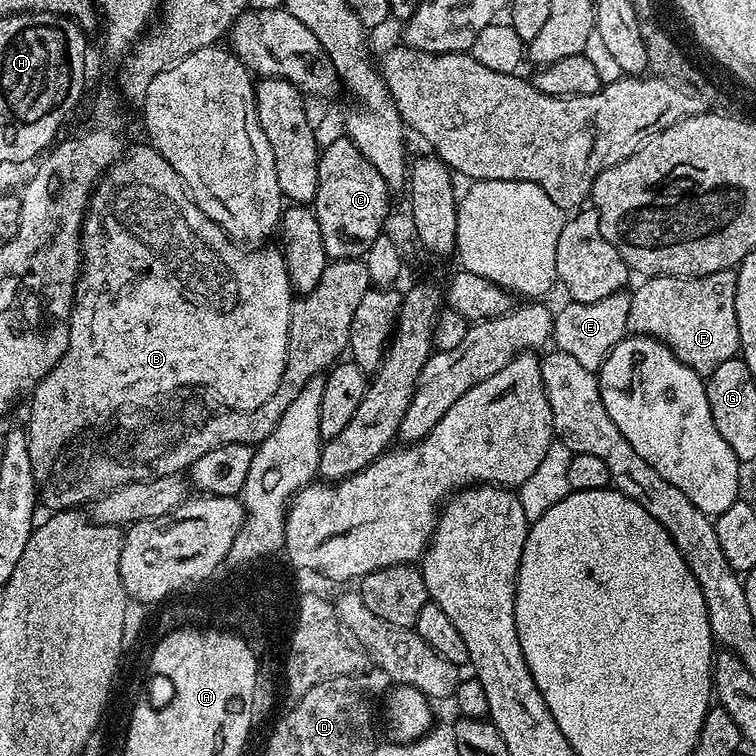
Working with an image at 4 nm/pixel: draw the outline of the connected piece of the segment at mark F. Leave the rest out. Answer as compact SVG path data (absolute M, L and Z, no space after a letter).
M733 269L705 276L649 276L639 281L630 302L629 333L660 340L682 363L707 378L722 362L740 351L738 314L734 310L736 274Z

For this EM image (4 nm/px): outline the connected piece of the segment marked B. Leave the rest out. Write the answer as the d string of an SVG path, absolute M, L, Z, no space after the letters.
M147 143L140 144L123 153L120 159L101 176L92 189L92 199L88 201L88 211L84 214L84 228L80 231L80 255L82 263L80 276L76 279L76 296L72 299L72 317L68 323L68 345L62 357L42 378L42 382L31 393L32 405L28 408L28 449L30 466L37 481L48 479L57 460L65 448L81 434L87 433L91 424L96 424L107 412L124 408L127 404L144 404L147 400L156 400L167 392L172 392L176 384L205 384L220 395L219 403L235 412L253 412L262 406L278 390L286 366L288 353L288 331L292 317L294 293L286 270L284 253L279 247L260 246L249 250L232 240L210 218L200 213L191 195L180 182L180 175L158 154L158 150Z

